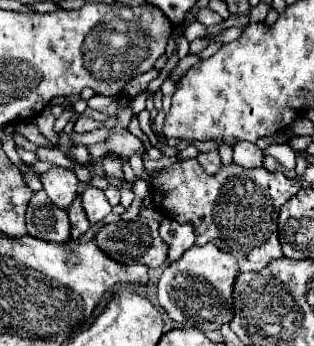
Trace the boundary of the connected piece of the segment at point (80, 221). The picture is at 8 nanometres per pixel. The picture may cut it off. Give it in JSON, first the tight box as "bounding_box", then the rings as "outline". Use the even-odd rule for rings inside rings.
{"bounding_box":[68,197,90,239],"outline":[[[80,197],[74,201],[74,205],[68,207],[68,215],[70,215],[70,223],[72,223],[72,239],[78,239],[82,237],[88,227],[90,227],[90,221],[82,209],[82,203],[80,203]]]}

